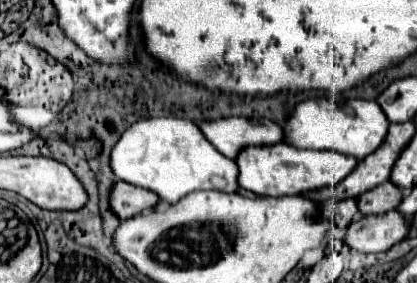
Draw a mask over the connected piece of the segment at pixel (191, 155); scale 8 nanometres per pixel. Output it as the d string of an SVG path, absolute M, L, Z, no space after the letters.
M154 117L154 119L140 119L138 123L130 125L126 133L122 133L120 141L112 149L112 159L110 159L112 171L120 181L134 183L138 187L154 191L162 201L166 203L178 203L184 195L198 191L198 189L216 189L222 193L236 193L238 191L238 167L234 161L224 157L206 141L202 131L198 129L196 123L188 119L178 119L178 117Z

